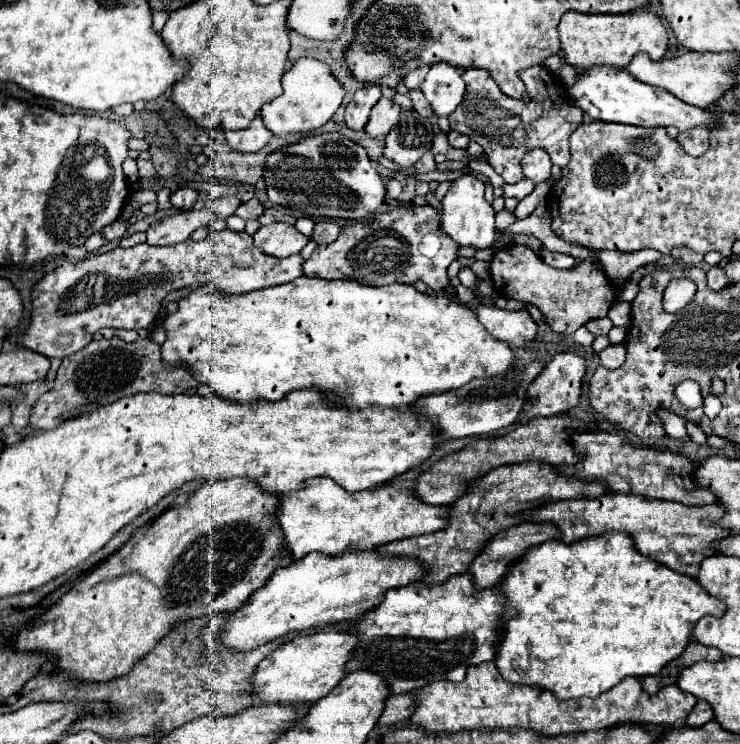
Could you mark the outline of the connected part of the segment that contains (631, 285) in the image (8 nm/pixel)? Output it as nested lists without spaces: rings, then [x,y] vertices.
[[[632,281],[625,283],[621,288],[620,293],[617,295],[615,303],[619,301],[631,302],[636,297],[638,290],[639,290],[638,283]]]

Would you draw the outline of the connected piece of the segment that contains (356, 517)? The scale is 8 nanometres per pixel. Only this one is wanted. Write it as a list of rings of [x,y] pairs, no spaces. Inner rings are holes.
[[[312,478],[312,482],[306,482],[300,490],[280,494],[280,504],[274,512],[274,518],[278,520],[286,540],[288,540],[288,552],[292,560],[300,560],[310,552],[322,552],[328,556],[340,556],[346,550],[372,550],[376,546],[400,540],[400,538],[410,538],[410,536],[420,536],[420,534],[432,534],[446,526],[448,522],[448,506],[430,506],[412,496],[408,488],[400,486],[400,492],[396,486],[386,484],[376,490],[364,490],[350,494],[344,488],[336,486],[336,482],[328,478]]]

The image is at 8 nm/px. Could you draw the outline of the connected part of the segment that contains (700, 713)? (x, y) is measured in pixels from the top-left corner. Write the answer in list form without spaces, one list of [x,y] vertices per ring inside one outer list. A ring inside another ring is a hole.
[[[698,700],[698,704],[694,706],[694,710],[690,712],[690,716],[688,716],[686,724],[688,724],[688,726],[704,726],[704,724],[708,724],[710,720],[714,720],[712,708],[708,706],[708,702]]]

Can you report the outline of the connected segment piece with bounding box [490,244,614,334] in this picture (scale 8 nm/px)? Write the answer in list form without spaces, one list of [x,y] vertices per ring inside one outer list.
[[[512,244],[494,254],[490,272],[498,294],[538,306],[548,326],[562,334],[572,334],[592,318],[604,318],[614,302],[614,290],[608,284],[606,274],[600,264],[590,260],[582,260],[570,270],[556,270],[538,260],[528,246]]]

